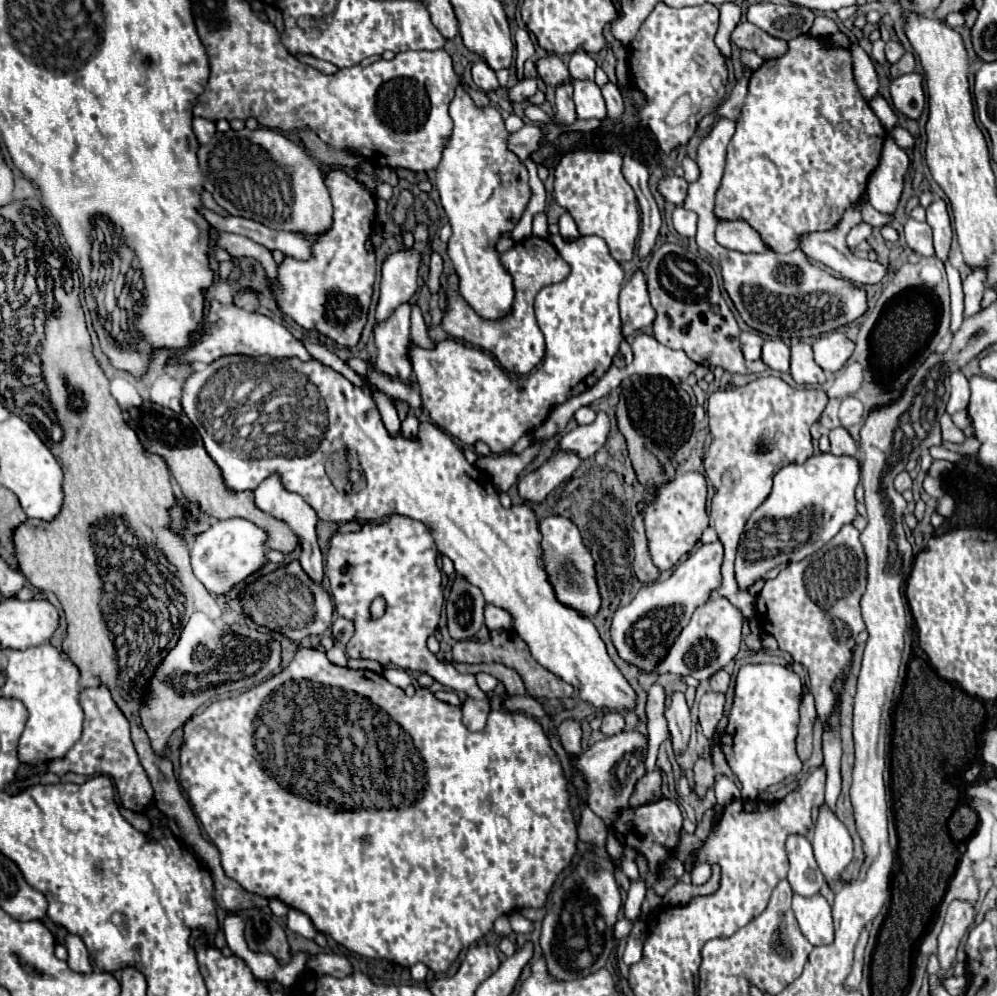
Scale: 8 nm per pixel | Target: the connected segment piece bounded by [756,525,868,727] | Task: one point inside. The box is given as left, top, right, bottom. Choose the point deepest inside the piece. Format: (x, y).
(817, 621)

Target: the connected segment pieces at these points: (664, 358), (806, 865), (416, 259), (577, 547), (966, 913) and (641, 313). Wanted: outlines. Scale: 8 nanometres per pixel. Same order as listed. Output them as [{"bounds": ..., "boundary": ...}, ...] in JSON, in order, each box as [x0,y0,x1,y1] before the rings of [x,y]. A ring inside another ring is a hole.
[{"bounds":[626,333,696,383],"boundary":[[[638,333],[632,343],[634,361],[626,367],[626,371],[632,375],[660,375],[669,378],[674,383],[686,379],[694,369],[696,363],[684,353],[670,349],[656,341],[654,335]]]},{"bounds":[786,835,824,897],"boundary":[[[790,835],[786,839],[786,853],[790,859],[788,881],[794,893],[812,897],[824,885],[824,877],[816,865],[812,845],[802,835]]]},{"bounds":[376,223,428,321],"boundary":[[[418,223],[412,231],[414,245],[392,253],[382,265],[380,303],[376,309],[376,321],[384,321],[404,301],[408,301],[418,289],[418,269],[428,243],[428,225]]]},{"bounds":[538,517,600,617],"boundary":[[[546,517],[544,521],[538,523],[538,527],[540,527],[540,533],[542,533],[542,549],[544,549],[546,571],[550,575],[552,585],[554,585],[556,597],[564,605],[578,609],[586,617],[596,615],[596,611],[600,607],[600,595],[598,595],[598,589],[596,589],[595,563],[593,558],[590,557],[590,551],[582,543],[580,531],[566,517]],[[568,569],[574,569],[574,581],[572,581]]]},{"bounds":[938,899,976,977],"boundary":[[[956,899],[948,905],[946,921],[942,933],[938,937],[938,959],[940,959],[940,977],[952,967],[956,959],[956,949],[960,939],[966,935],[968,927],[972,927],[976,917],[976,909],[972,903]]]},{"bounds":[620,269,656,337],"boundary":[[[640,269],[622,287],[620,315],[622,315],[622,331],[626,337],[638,329],[650,327],[656,319],[656,311],[652,311],[652,305],[648,299],[646,279]]]}]

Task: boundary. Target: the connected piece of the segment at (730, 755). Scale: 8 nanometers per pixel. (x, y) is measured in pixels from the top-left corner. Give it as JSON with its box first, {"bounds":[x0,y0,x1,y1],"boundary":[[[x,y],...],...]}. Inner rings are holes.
{"bounds":[720,663,802,799],"boundary":[[[772,663],[740,667],[734,687],[734,705],[720,747],[730,769],[742,783],[744,799],[756,799],[760,791],[802,771],[802,761],[794,747],[800,699],[802,679],[792,669]]]}

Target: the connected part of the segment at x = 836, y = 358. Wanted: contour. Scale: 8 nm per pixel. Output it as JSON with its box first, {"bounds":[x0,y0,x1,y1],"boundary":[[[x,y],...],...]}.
{"bounds":[814,331,854,371],"boundary":[[[832,331],[816,339],[814,343],[814,359],[824,371],[838,371],[846,359],[852,355],[854,343],[842,333]]]}

